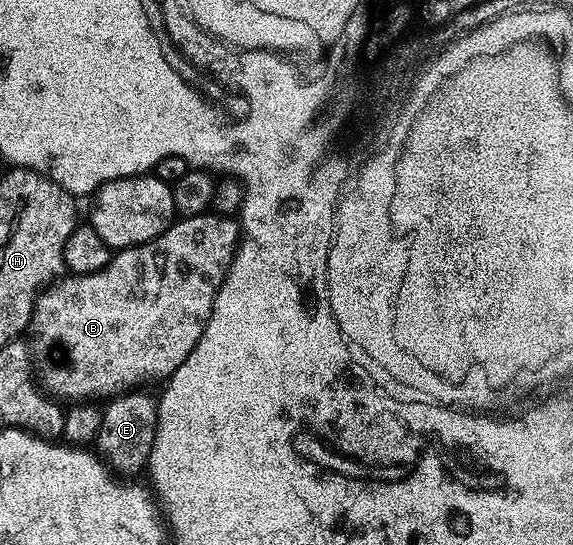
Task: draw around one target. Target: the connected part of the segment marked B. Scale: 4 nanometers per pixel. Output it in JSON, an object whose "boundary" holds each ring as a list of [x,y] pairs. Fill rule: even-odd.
{"boundary":[[[203,214],[185,216],[177,219],[164,233],[150,242],[140,244],[137,248],[119,249],[113,255],[112,261],[102,270],[98,270],[94,274],[86,274],[85,276],[69,275],[66,279],[55,283],[52,287],[42,292],[37,297],[36,309],[32,312],[32,323],[30,325],[32,340],[30,339],[30,347],[34,357],[34,368],[38,373],[39,379],[42,381],[43,387],[53,397],[61,398],[60,396],[65,396],[68,402],[84,402],[89,398],[100,398],[96,396],[106,396],[105,398],[117,397],[121,393],[131,392],[139,386],[144,386],[147,380],[167,381],[168,377],[174,374],[174,370],[178,370],[178,366],[182,366],[182,362],[186,362],[186,358],[190,354],[190,350],[194,350],[198,338],[202,338],[219,290],[223,287],[229,270],[232,269],[236,249],[241,240],[241,221],[233,218],[231,215]]]}

